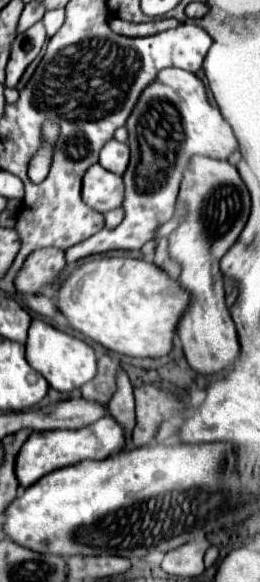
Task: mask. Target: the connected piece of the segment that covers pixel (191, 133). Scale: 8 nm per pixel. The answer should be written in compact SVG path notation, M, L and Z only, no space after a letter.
M174 67L172 69L162 69L158 73L156 81L142 91L136 107L132 109L132 113L126 121L126 129L128 129L130 163L128 163L126 173L122 175L124 187L126 187L124 201L122 201L124 221L116 229L106 229L104 227L102 231L98 231L90 239L84 239L82 243L76 243L72 249L66 251L66 261L68 263L74 263L74 261L78 261L82 257L88 257L92 253L104 253L104 251L110 251L110 249L140 249L146 241L150 241L154 237L154 229L174 215L178 185L180 185L182 171L184 171L188 159L192 155L206 155L206 157L212 157L212 159L228 159L238 149L238 141L234 137L232 127L222 117L220 109L210 105L202 79L198 79L194 73L188 73L184 69L174 69Z

